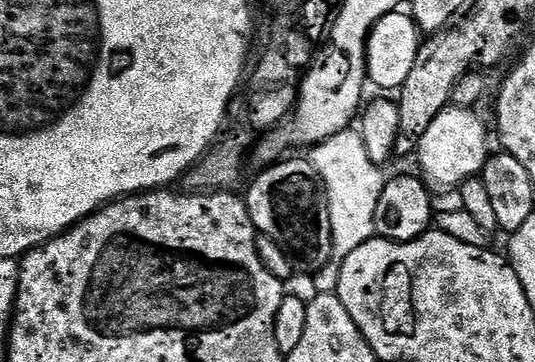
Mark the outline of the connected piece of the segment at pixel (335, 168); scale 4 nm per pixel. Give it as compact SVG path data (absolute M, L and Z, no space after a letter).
M356 129L339 131L334 137L315 144L310 151L310 161L324 182L332 238L330 261L314 276L315 290L322 295L331 295L338 285L346 257L350 257L358 245L370 241L376 235L374 213L378 209L378 197L382 197L386 175L380 172L383 171L381 164L370 161L370 153L366 153L366 145Z

